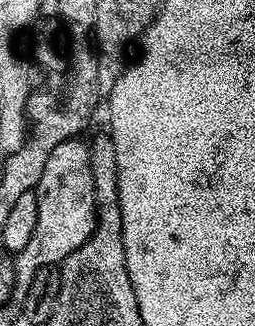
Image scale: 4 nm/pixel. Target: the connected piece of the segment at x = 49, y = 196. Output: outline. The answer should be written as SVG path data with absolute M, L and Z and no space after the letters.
M84 139L64 140L51 150L51 158L47 158L47 166L43 166L43 178L39 178L35 189L39 202L39 219L35 222L35 230L23 246L21 252L16 253L18 281L28 281L32 273L60 265L72 252L77 250L95 230L97 221L97 203L95 202L95 184L91 182L91 158L89 157L89 144Z

